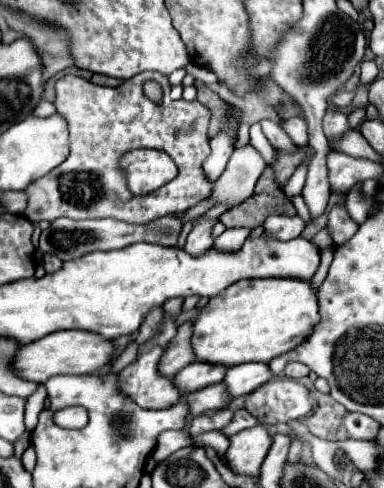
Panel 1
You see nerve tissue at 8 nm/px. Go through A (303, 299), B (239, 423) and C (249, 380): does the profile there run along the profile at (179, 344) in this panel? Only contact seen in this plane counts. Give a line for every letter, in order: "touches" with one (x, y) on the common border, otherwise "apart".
A: touches (191, 341)
B: apart
C: apart

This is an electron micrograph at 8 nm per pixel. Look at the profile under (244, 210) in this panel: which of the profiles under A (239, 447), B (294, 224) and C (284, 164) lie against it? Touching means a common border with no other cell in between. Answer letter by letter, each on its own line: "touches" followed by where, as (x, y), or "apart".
A: apart
B: touches (278, 214)
C: touches (274, 177)

